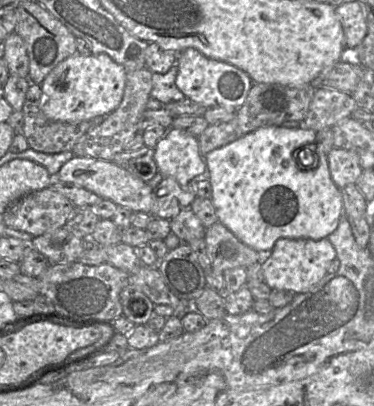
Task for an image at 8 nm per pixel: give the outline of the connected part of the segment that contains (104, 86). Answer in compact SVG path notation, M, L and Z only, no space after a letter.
M76 53L60 62L44 79L42 111L53 121L77 123L106 116L121 103L127 70L105 53L88 56Z

